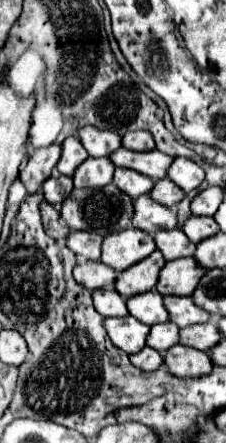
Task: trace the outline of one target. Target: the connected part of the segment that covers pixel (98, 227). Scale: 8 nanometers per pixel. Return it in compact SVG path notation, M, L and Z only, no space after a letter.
M113 183L101 187L101 189L73 189L69 199L65 199L61 207L61 219L75 231L89 231L97 235L109 235L123 231L131 227L133 219L133 199L125 195L119 187Z

